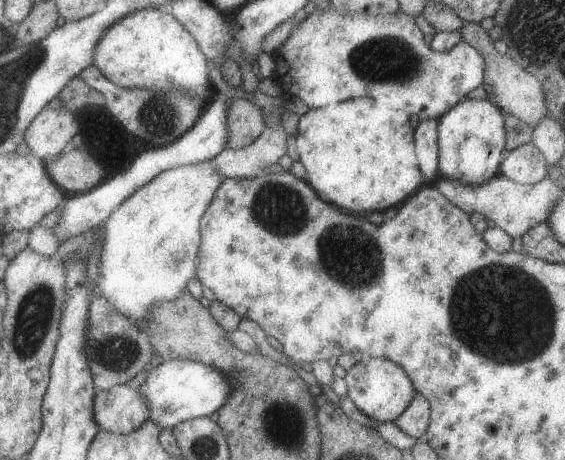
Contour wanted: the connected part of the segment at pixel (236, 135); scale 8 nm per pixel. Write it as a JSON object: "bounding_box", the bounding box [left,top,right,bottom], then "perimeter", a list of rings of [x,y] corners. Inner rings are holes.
{"bounding_box":[227,99,266,149],"perimeter":[[[247,99],[231,101],[227,113],[227,147],[242,149],[253,144],[266,129],[263,113],[265,115],[264,110],[261,112],[261,107]]]}

